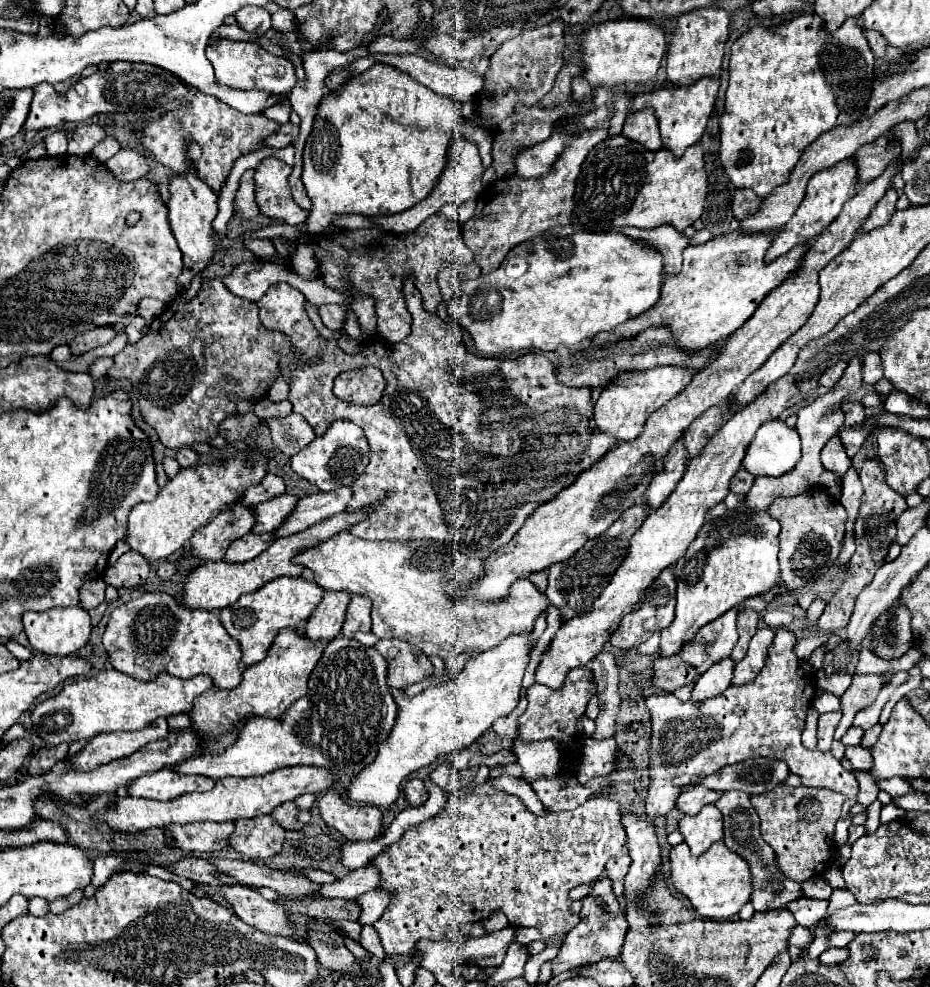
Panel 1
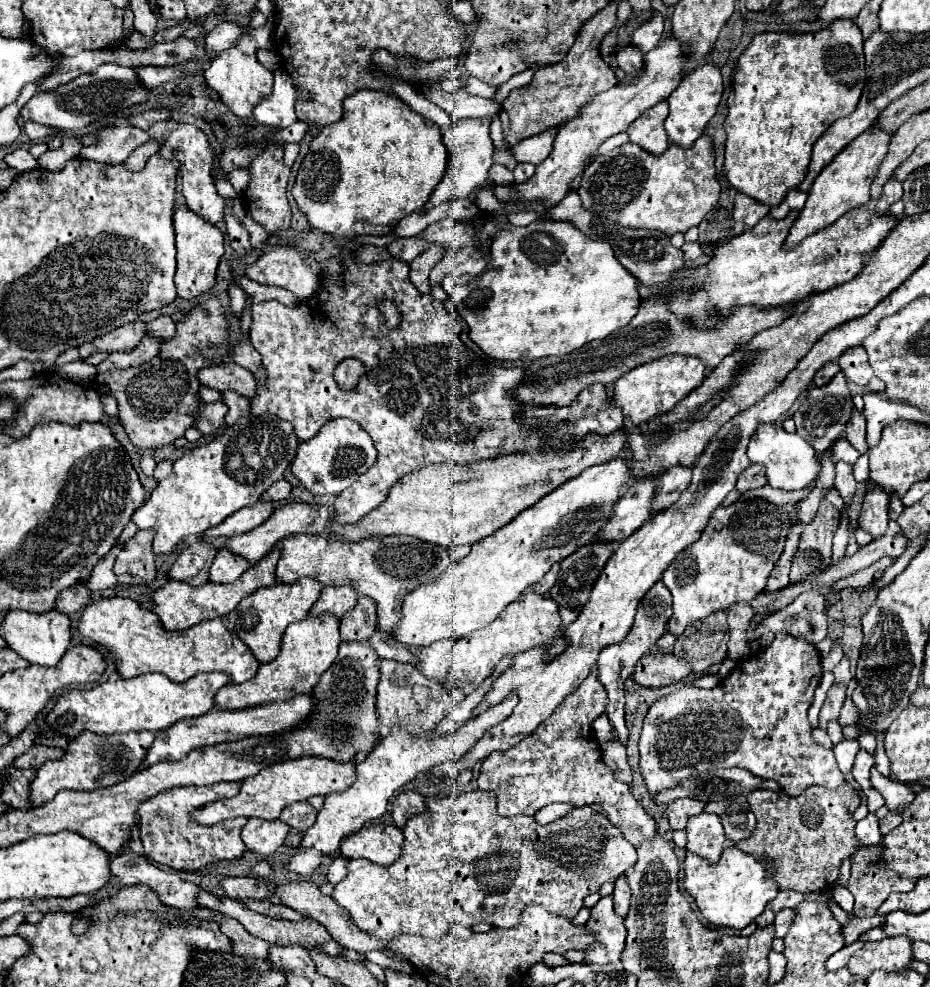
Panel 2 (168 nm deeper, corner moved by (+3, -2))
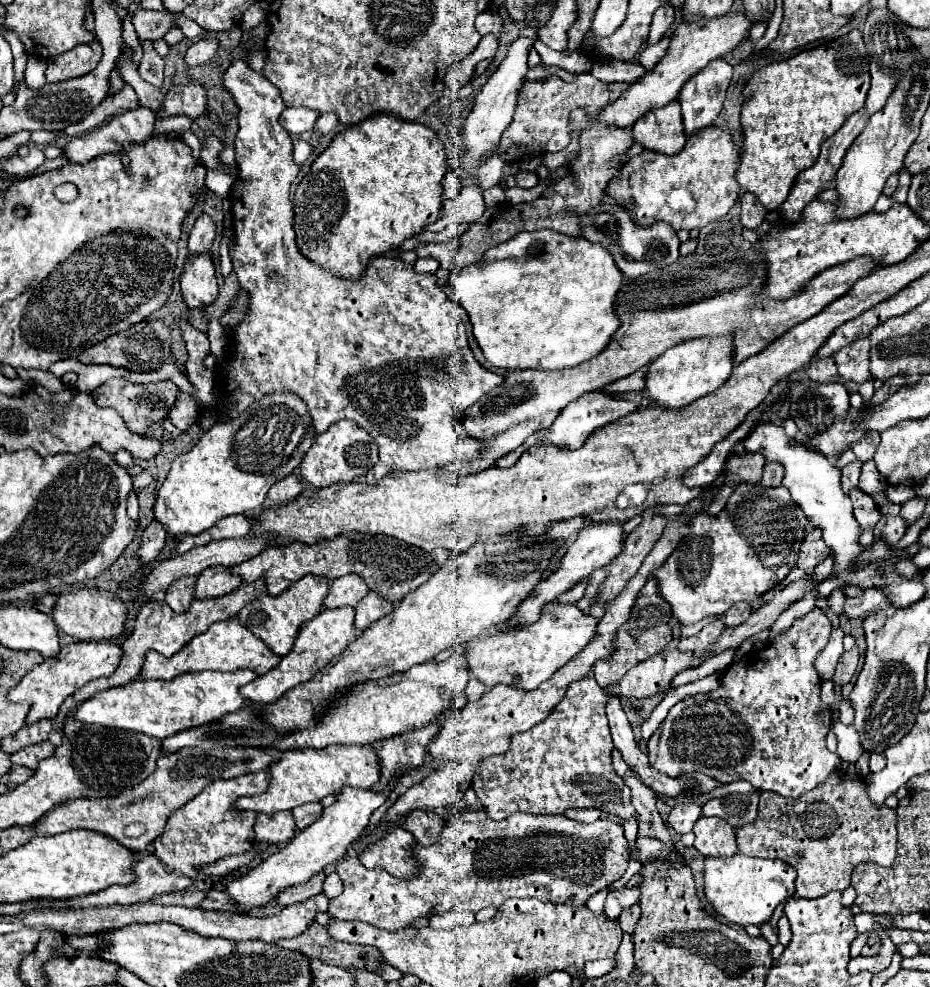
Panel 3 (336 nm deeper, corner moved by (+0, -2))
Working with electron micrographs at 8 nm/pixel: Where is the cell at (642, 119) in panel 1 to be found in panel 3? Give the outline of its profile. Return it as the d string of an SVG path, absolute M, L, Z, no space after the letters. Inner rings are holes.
M673 100L661 110L651 110L633 126L635 140L647 150L661 154L677 154L683 150L683 120L679 102Z

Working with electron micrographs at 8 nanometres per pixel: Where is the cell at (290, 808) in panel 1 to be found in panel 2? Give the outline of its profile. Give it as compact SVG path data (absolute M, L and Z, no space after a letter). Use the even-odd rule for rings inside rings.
M296 802L296 804L290 804L282 810L280 820L284 824L288 824L290 828L304 832L316 822L316 810L308 802Z

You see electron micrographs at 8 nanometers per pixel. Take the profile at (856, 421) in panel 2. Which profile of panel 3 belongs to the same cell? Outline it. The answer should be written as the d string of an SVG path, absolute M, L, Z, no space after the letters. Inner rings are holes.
M869 432L869 434L865 434L865 438L857 446L853 446L853 452L861 462L869 462L869 460L873 460L877 446L879 446L879 434Z

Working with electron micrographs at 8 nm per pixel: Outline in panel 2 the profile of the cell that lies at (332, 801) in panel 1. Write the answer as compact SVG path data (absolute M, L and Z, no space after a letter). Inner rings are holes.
M372 824L368 828L360 828L356 836L348 836L344 844L340 844L340 852L346 858L366 858L376 864L392 864L402 850L402 830L396 826Z

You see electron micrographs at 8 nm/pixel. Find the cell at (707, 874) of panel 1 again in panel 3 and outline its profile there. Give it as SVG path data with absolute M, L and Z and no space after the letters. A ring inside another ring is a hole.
M735 854L731 858L705 858L705 896L713 910L737 926L761 926L771 920L775 908L795 894L795 870L783 860L769 858L749 858L745 854Z

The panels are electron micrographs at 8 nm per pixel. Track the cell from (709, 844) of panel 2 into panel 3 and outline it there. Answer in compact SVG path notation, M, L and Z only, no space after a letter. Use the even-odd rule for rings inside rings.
M701 818L695 828L695 848L703 856L713 858L729 858L739 852L735 840L735 828L719 818Z

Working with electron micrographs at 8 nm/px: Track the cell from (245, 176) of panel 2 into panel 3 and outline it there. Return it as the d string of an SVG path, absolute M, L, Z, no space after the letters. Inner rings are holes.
M205 134L205 142L201 144L201 162L207 168L215 168L219 166L219 152L223 150L223 144L219 138L215 138L213 134Z

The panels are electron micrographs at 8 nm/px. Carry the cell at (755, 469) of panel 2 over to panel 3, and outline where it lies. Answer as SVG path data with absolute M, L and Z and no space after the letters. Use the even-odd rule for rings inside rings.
M767 462L763 468L761 484L763 486L781 486L781 480L783 480L783 466L775 462Z

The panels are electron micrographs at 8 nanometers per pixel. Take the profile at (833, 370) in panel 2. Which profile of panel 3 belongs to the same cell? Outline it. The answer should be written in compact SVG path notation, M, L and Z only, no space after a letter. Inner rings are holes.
M819 358L807 364L807 376L813 382L831 382L837 376L837 366L833 362L833 358Z

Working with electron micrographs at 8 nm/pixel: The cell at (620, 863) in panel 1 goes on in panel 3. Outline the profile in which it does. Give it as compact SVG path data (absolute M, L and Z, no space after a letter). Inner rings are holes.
M635 904L635 906L627 908L627 910L623 910L623 912L621 912L621 916L619 916L619 922L621 922L623 932L633 934L633 932L635 932L635 924L637 924L639 916L641 916L641 906L639 906L639 904Z

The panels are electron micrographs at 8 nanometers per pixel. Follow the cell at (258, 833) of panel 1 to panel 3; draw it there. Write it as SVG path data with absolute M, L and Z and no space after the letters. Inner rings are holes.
M289 810L275 812L275 816L259 814L255 822L255 838L257 842L281 844L289 842L295 836L295 820Z

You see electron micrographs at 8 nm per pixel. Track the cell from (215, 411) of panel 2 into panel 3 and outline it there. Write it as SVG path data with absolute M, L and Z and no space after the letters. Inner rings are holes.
M181 392L181 394L179 394L179 400L175 400L175 404L173 404L173 408L171 408L171 412L169 412L167 418L171 420L171 424L173 424L175 428L187 430L187 426L193 426L193 424L199 422L201 414L199 414L199 410L197 410L195 400L193 400L189 394Z

